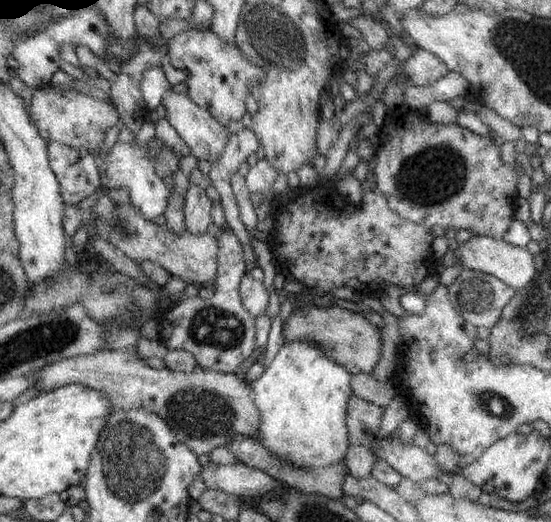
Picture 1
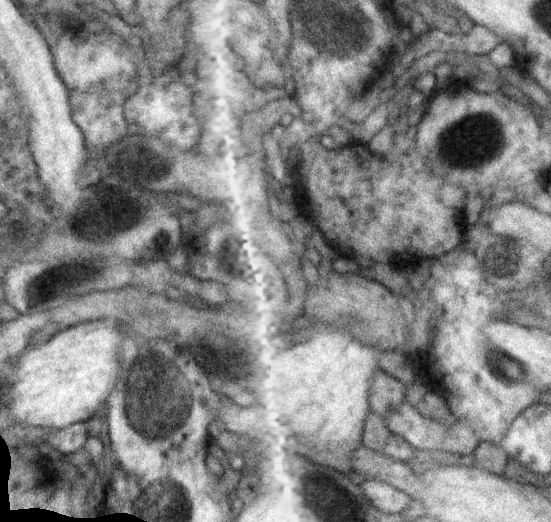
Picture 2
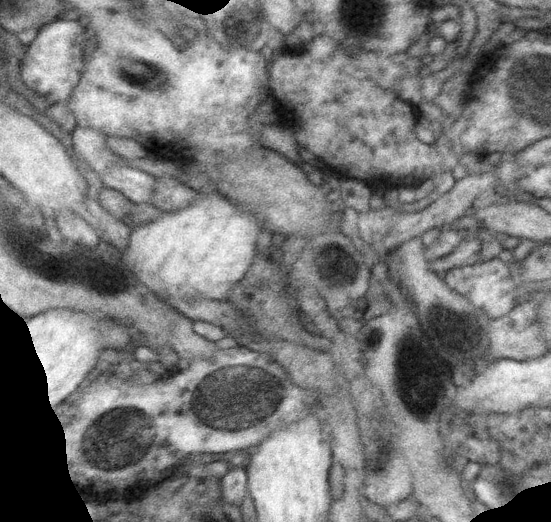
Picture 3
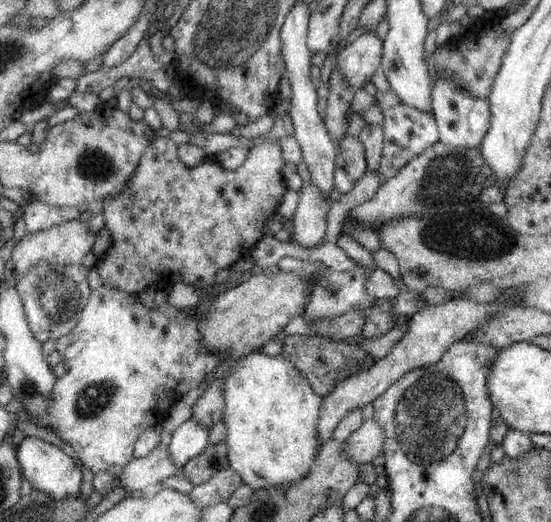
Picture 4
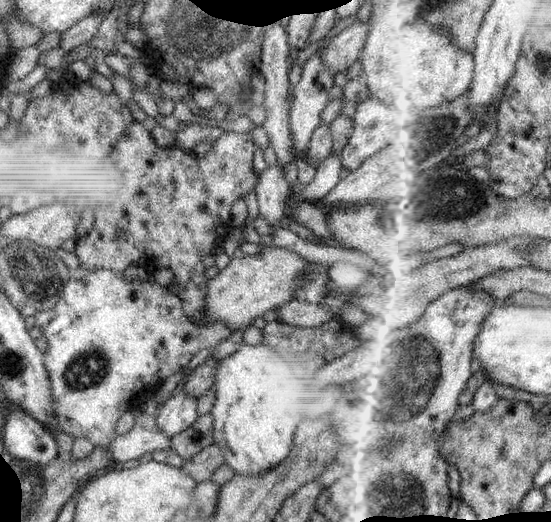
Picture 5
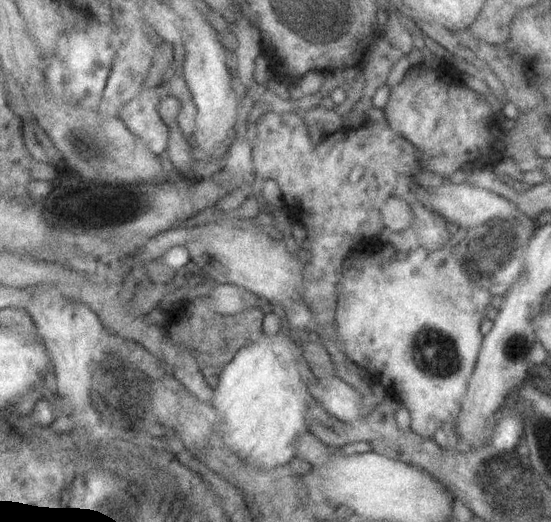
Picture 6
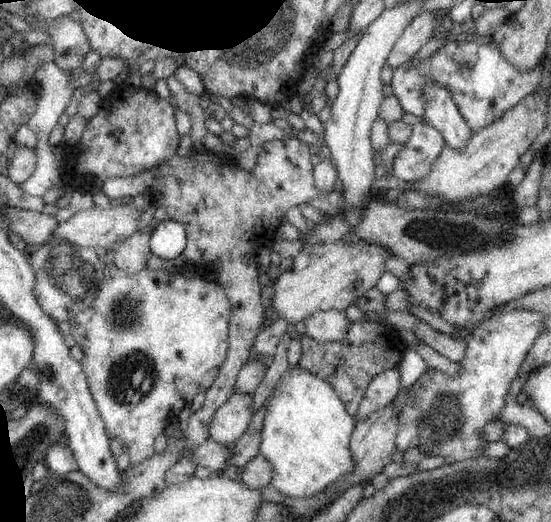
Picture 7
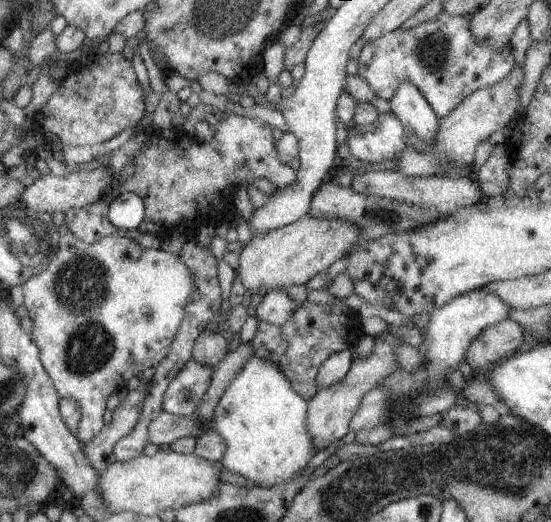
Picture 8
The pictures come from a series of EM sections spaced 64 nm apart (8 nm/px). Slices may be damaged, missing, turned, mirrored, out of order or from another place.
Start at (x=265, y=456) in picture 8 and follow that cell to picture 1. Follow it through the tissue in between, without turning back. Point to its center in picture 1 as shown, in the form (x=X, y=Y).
(x=302, y=395)

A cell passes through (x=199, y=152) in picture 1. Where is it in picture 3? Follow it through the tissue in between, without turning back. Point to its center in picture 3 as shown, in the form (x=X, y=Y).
(x=522, y=220)

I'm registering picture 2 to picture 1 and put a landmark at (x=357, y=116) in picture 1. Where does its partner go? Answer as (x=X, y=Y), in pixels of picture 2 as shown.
(x=406, y=89)

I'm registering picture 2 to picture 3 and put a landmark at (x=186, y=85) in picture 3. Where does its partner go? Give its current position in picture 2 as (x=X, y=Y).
(x=470, y=328)

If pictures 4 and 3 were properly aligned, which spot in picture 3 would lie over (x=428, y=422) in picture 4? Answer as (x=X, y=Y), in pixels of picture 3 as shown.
(x=232, y=397)

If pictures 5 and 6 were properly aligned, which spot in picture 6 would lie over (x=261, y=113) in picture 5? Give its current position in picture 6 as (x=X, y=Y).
(x=256, y=92)

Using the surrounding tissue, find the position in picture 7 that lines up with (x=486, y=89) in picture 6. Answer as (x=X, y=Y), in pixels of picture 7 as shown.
(x=78, y=114)

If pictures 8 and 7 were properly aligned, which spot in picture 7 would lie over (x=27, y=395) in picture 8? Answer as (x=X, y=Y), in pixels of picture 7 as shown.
(x=77, y=428)

